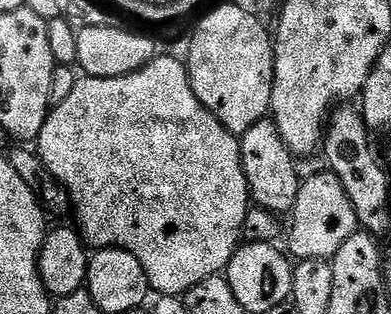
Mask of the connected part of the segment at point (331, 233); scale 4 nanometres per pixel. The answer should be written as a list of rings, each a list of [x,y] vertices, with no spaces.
[[[330,170],[302,180],[290,219],[292,230],[287,249],[289,255],[297,261],[331,259],[344,242],[360,228],[344,186]]]

